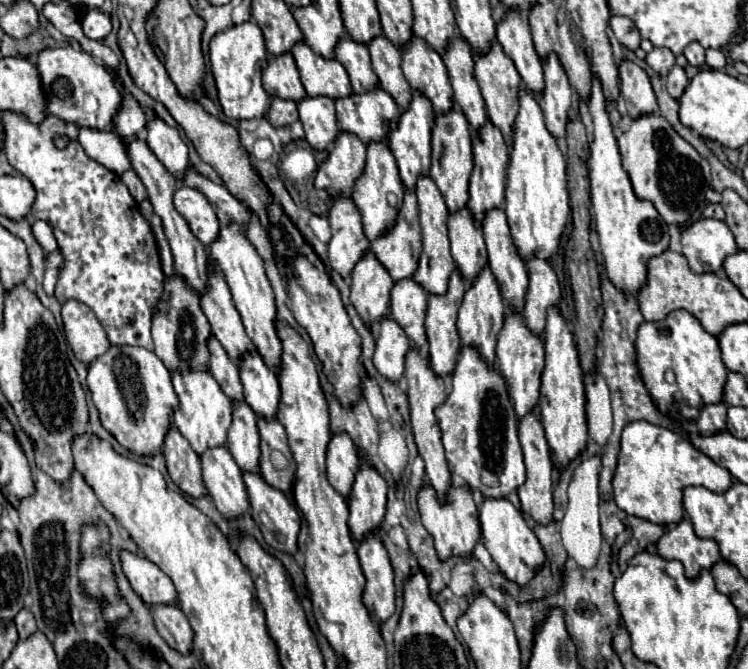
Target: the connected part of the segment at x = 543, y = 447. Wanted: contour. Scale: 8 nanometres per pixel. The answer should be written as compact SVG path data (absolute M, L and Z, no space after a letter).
M530 411L524 417L520 417L518 431L520 431L520 443L522 443L524 463L526 463L526 481L524 481L524 485L518 487L522 511L528 513L538 523L550 523L552 509L554 509L554 505L552 505L552 471L554 471L554 465L550 461L550 447L546 441L542 419L534 411Z

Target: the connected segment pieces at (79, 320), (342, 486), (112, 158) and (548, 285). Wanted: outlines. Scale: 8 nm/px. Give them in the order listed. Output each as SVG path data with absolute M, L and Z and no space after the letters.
M66 301L62 305L64 335L78 361L90 365L104 355L110 347L104 327L92 313L92 309L80 301Z
M346 433L334 435L326 451L326 471L328 471L330 485L344 499L348 499L352 491L358 469L360 469L360 457L356 453L352 439Z
M80 129L78 141L90 159L104 165L106 169L112 169L116 175L122 175L130 167L126 145L118 139L118 135L94 129Z
M530 257L526 259L526 269L528 269L528 289L522 313L526 317L526 325L534 333L542 335L546 309L550 305L558 305L560 301L560 283L550 261L546 259Z

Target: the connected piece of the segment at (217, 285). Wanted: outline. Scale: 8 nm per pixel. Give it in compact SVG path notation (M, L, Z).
M212 271L208 289L202 297L202 309L212 325L212 335L220 341L232 361L242 361L246 353L254 351L254 343L244 331L240 313L234 307L230 289L220 271Z

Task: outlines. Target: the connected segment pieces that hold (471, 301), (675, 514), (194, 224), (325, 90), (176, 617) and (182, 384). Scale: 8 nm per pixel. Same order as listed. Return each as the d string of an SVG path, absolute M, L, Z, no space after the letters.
M484 265L482 271L476 275L472 285L464 293L464 299L462 299L462 305L460 305L460 311L458 311L458 331L460 331L462 343L478 347L484 361L488 361L488 363L494 363L496 337L498 337L498 331L502 329L504 313L506 313L506 307L504 307L504 299L500 295L496 277L490 271L490 267Z
M632 421L632 425L626 425L622 431L618 469L612 485L616 505L628 515L642 517L658 525L676 525L676 521L684 517L684 487L700 485L722 493L732 485L732 475L674 431L648 421Z
M180 187L174 193L174 207L188 221L190 231L200 239L200 243L212 245L218 239L220 235L218 217L208 199L198 189Z
M304 41L292 47L292 55L296 59L302 85L310 97L326 95L326 97L346 97L352 93L348 73L338 59L324 59L316 55Z
M166 603L148 605L148 609L154 617L158 635L172 649L176 649L180 653L188 653L192 649L192 627L190 627L188 619L184 617L182 609L178 605L166 605Z
M172 373L172 383L180 399L180 409L174 413L174 425L188 439L192 449L202 455L206 449L224 447L228 439L228 429L232 425L232 401L222 393L220 385L210 373Z

